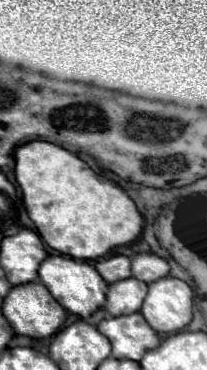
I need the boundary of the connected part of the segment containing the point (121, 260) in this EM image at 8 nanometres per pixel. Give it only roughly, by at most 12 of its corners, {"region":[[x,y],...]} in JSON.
{"region":[[113,255],[95,263],[107,283],[131,277],[131,261]]}

